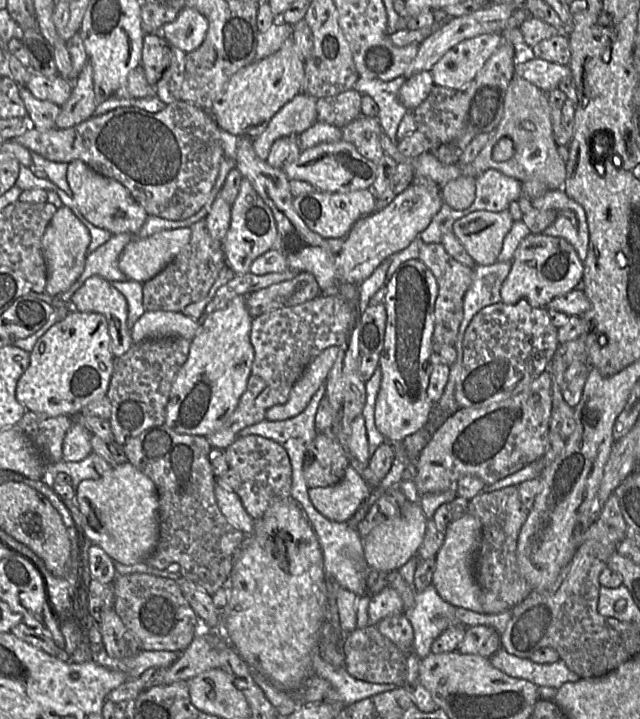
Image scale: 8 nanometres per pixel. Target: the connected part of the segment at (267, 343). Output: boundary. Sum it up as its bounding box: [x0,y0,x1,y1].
[205,294,355,448]

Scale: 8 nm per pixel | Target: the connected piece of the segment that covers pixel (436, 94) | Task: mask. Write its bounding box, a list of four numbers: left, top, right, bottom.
[412,38,517,164]

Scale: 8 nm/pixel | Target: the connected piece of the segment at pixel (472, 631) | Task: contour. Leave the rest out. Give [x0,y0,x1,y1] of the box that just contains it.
[456,625,500,658]

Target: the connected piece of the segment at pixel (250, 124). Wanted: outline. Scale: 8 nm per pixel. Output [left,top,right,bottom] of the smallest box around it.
[207,37,305,139]

